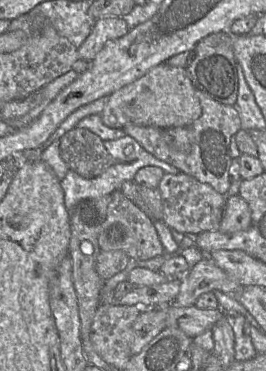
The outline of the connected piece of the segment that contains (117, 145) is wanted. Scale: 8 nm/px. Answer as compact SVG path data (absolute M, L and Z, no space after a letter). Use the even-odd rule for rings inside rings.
M127 134L117 140L103 141L103 143L108 153L114 158L114 165L107 168L101 175L91 179L83 178L69 169L65 177L60 181L60 186L64 192L64 204L69 214L82 200L98 199L106 195L111 195L115 191L119 191L122 184L126 181L133 181L136 172L143 167L157 166L161 168L164 173L169 174L177 174L180 172L174 166L157 159L147 152L134 138ZM127 145L133 147L130 155L124 153Z

